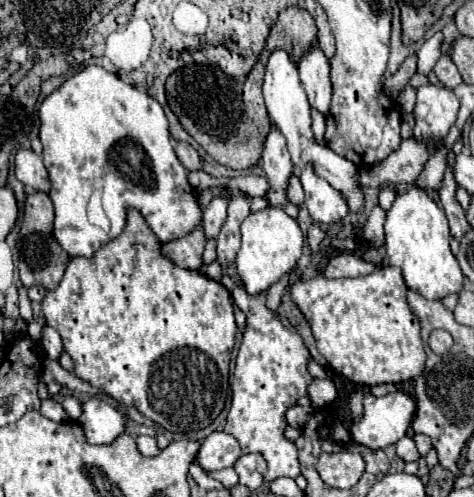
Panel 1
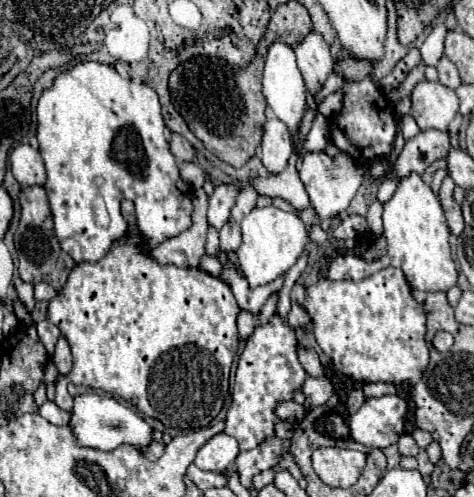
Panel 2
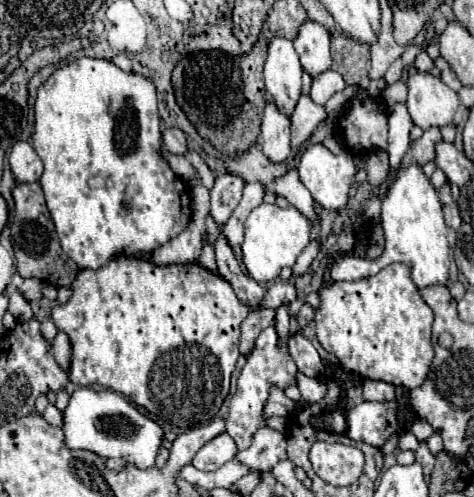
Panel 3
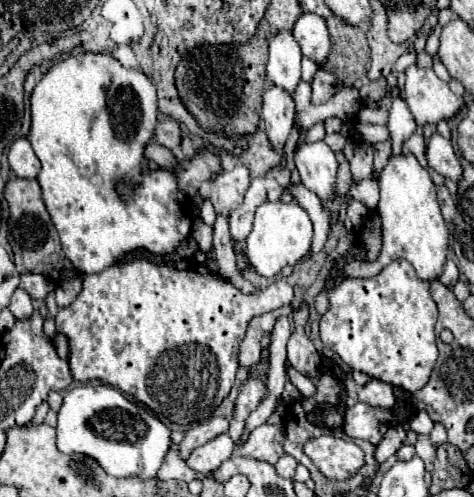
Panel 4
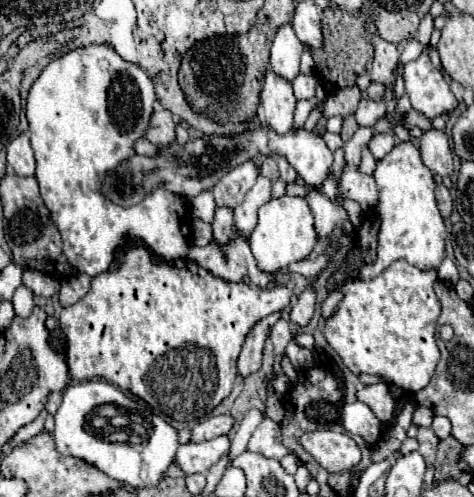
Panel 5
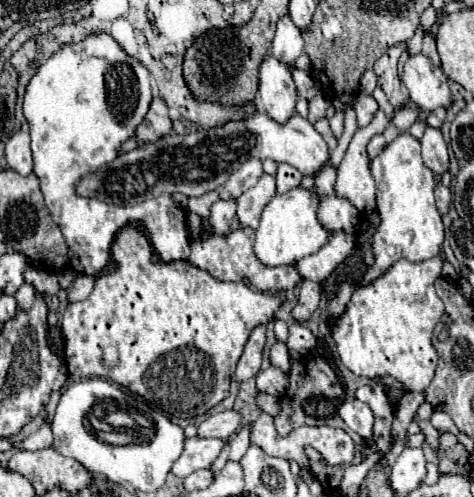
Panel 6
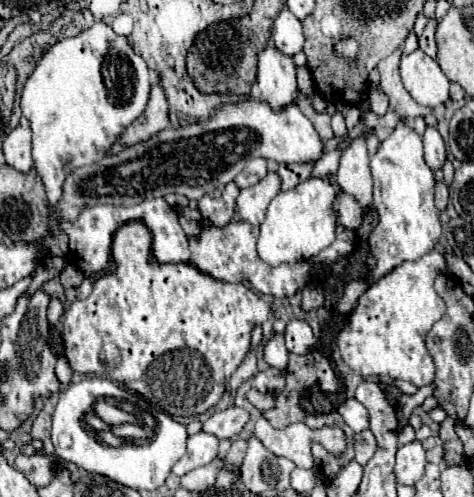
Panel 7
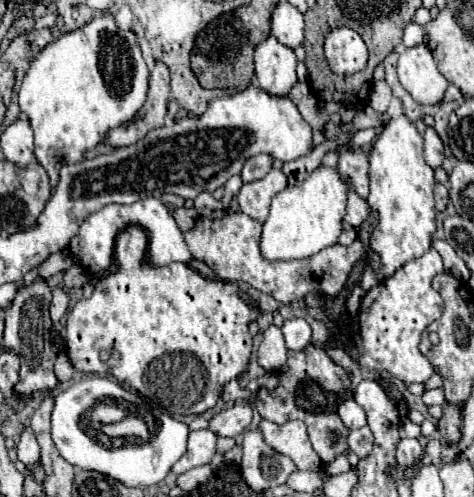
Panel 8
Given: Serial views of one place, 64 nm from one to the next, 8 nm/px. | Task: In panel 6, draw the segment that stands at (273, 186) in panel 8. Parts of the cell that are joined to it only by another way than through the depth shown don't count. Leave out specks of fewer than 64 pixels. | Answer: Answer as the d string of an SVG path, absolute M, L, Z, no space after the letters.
M264 174L258 184L250 190L246 190L238 198L238 218L242 226L256 228L260 224L260 216L264 206L276 196L276 178L270 174Z

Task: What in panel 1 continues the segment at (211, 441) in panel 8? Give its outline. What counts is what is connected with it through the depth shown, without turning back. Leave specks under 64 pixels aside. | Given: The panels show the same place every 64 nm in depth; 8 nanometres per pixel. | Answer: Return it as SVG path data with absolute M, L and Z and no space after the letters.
M212 432L198 450L198 464L202 470L222 470L234 466L240 458L240 446L234 436L226 432Z

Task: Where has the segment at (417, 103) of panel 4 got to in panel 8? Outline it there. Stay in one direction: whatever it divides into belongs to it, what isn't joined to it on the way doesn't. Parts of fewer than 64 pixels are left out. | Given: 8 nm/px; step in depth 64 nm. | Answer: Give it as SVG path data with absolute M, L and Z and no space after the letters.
M426 44L406 48L398 58L402 86L420 104L438 104L448 88L448 80L438 72Z

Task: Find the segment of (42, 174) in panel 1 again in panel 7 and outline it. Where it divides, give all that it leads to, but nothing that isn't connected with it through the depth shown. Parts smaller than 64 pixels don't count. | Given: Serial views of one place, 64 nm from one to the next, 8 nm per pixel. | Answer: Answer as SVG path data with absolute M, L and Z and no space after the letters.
M20 118L20 124L6 134L4 138L4 156L6 162L18 172L28 172L32 168L32 140L30 124L26 118Z

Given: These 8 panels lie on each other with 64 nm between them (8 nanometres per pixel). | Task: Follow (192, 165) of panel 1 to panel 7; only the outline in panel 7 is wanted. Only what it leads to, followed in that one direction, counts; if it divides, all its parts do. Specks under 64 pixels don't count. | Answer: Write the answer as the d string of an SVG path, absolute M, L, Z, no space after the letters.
M158 76L156 82L152 84L150 100L148 100L144 114L138 118L138 122L128 126L118 136L116 144L126 144L126 146L138 144L142 140L148 140L148 136L154 136L156 132L164 130L166 126L168 126L168 100L162 88L162 78Z

